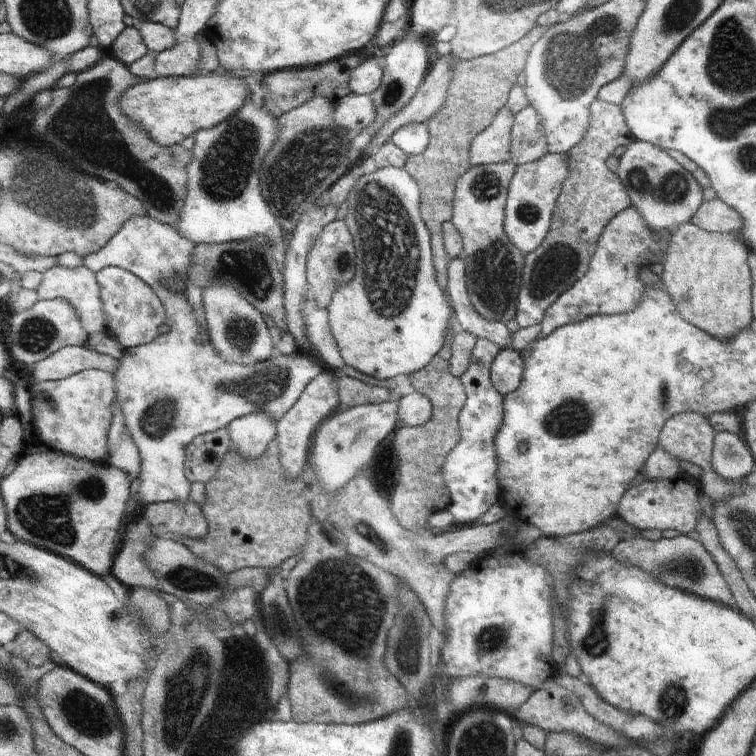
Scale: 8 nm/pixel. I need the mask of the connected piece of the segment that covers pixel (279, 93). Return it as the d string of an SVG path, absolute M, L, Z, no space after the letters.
M347 53L336 60L302 69L288 69L270 72L263 75L265 88L268 88L274 104L282 112L290 112L314 96L322 96L336 105L342 97L350 93L349 82L352 72L360 66L360 58L354 53Z

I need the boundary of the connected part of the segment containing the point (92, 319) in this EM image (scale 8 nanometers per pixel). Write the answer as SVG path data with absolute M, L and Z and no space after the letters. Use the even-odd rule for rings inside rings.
M56 265L42 273L42 281L37 289L38 300L52 300L62 298L78 312L78 318L82 320L82 328L86 334L105 331L108 333L104 312L102 312L102 300L100 300L100 288L96 284L95 273L82 265L78 268L64 268Z

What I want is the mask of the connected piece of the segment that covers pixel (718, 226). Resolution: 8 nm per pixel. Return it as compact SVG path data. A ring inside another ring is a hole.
M718 197L702 201L690 222L713 233L734 233L742 228L742 216Z

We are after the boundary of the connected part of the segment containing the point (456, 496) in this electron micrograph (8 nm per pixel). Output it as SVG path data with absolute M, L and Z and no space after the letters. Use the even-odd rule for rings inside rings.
M478 338L471 356L470 366L459 378L467 396L465 405L459 414L460 440L442 465L442 476L446 480L446 486L450 492L450 502L445 506L445 510L454 516L453 520L456 524L476 524L479 518L499 501L498 461L496 460L496 450L494 450L494 436L504 420L504 397L494 388L490 374L492 362L500 351L501 348L492 340Z

